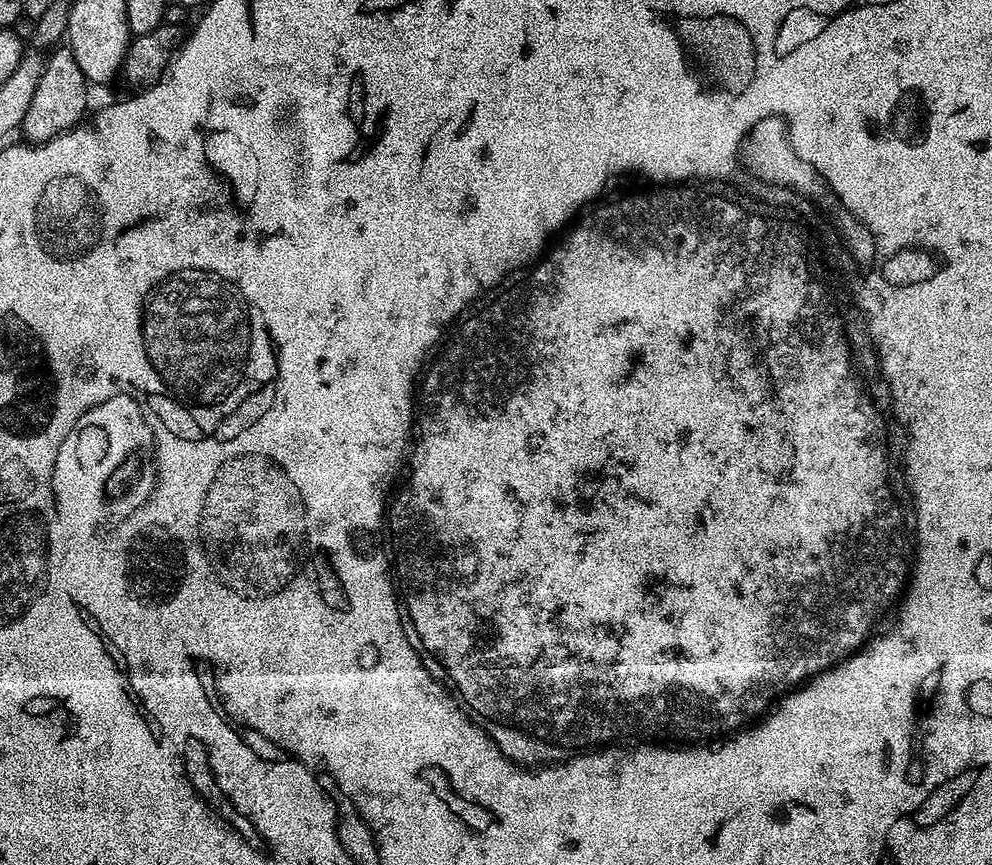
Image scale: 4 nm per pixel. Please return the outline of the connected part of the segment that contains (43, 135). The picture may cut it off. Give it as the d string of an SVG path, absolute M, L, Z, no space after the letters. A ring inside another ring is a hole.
M60 46L45 59L42 78L38 82L38 90L34 90L34 99L30 101L30 110L26 110L26 118L22 125L23 139L28 142L43 142L53 140L55 136L75 127L89 111L88 88L89 81L84 79L78 62L74 62L71 48Z

